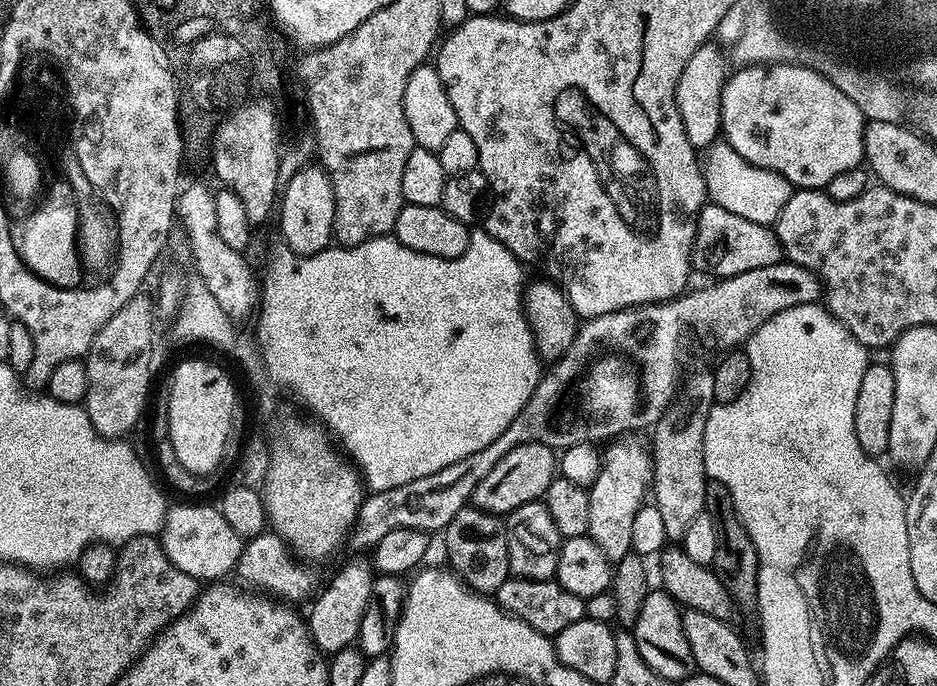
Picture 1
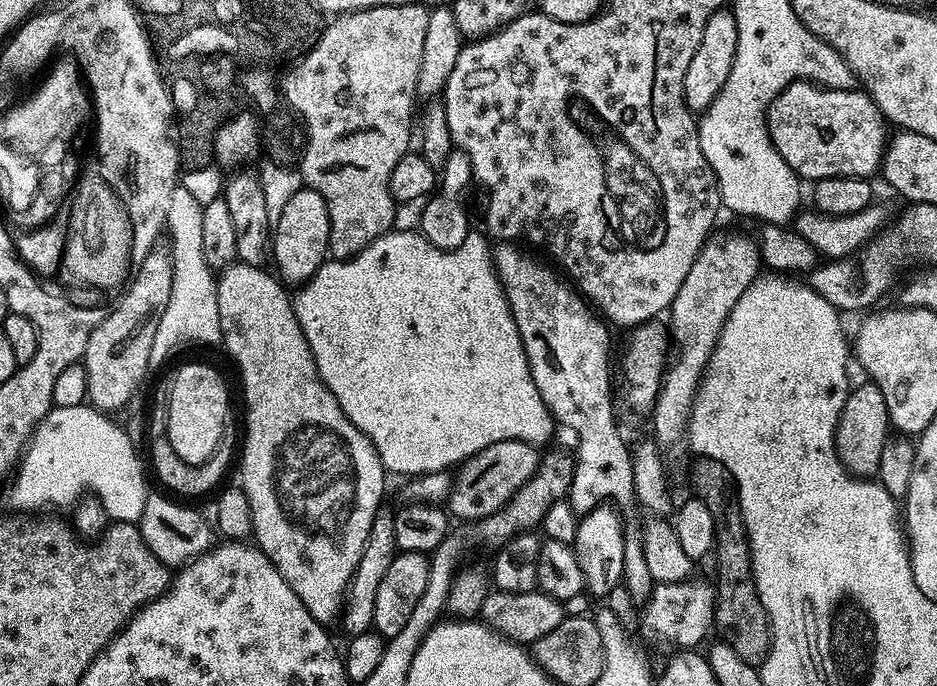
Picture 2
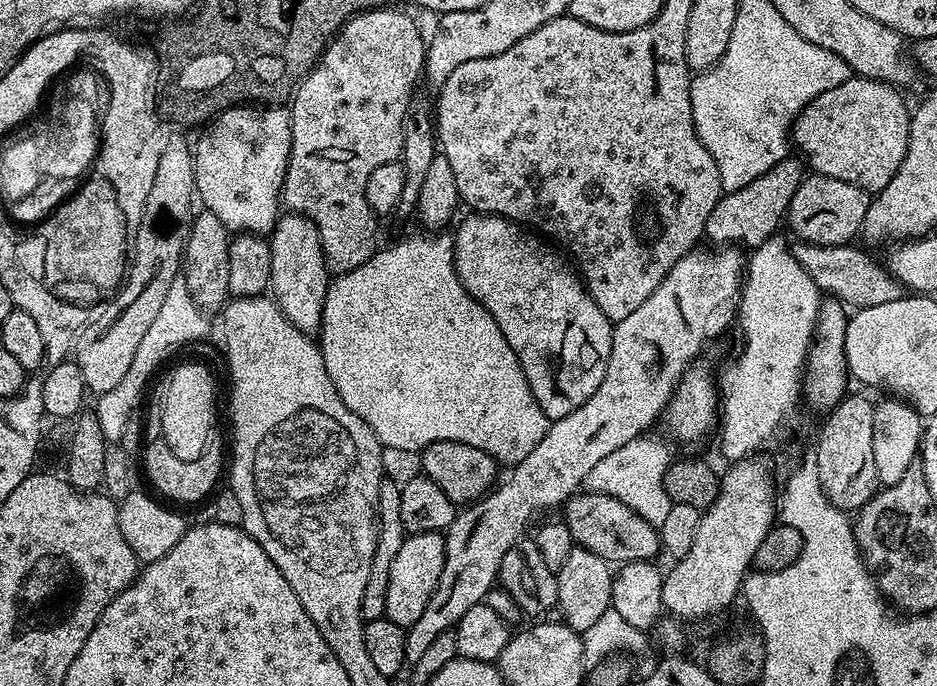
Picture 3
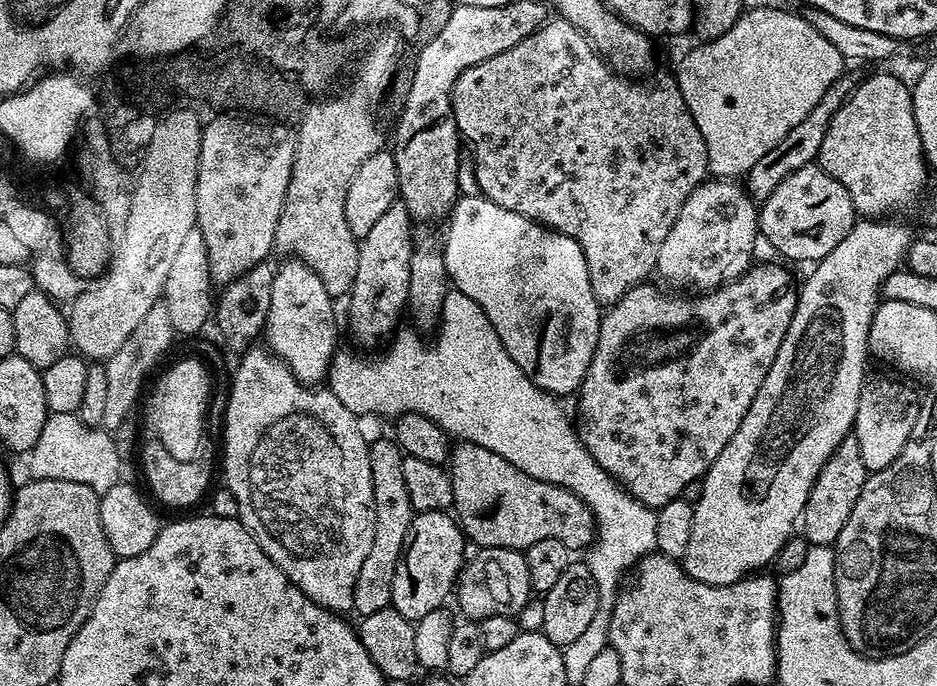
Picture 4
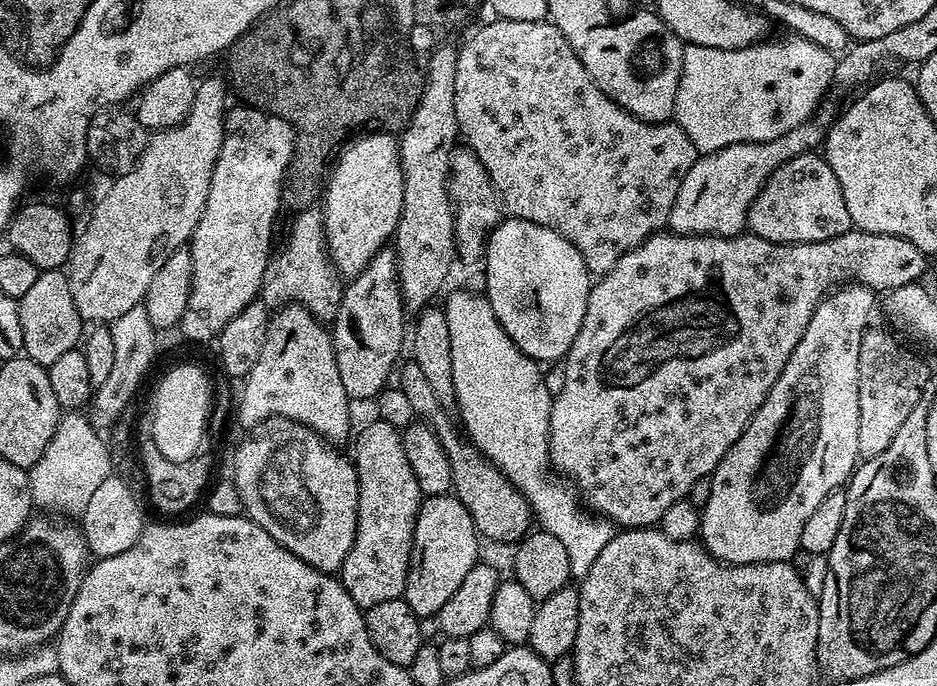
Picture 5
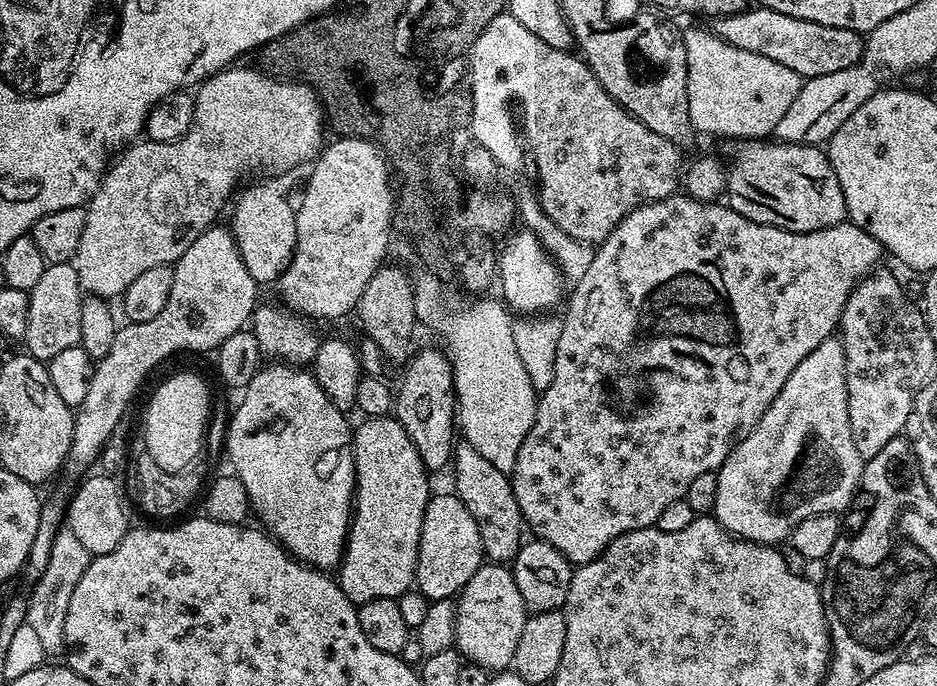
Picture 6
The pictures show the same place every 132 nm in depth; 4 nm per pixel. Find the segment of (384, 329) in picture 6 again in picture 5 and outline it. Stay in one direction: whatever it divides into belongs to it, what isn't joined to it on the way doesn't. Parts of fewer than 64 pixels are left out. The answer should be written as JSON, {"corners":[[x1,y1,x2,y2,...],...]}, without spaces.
{"corners":[[441,46,428,58,428,78,424,93,414,110,412,120,399,137,400,165,404,171,402,214,396,227,394,251,396,273,400,279,400,297,409,313,429,307,440,292,452,262,457,259,455,218,448,196,451,156,458,144,454,114,455,47]]}

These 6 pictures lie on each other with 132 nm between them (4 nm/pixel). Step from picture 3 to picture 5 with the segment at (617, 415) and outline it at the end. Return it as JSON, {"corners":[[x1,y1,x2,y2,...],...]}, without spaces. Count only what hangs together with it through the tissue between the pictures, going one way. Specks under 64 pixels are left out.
{"corners":[[816,118,794,126,786,134,761,144,735,144,726,146,717,152,705,152,697,155,694,166,686,170,686,178,682,178,682,186,678,186,678,198,674,198,674,206,670,210,667,227,678,236,739,236,748,227,748,211,758,198,762,186,790,158,811,153,823,145,826,135,825,125,820,125]]}

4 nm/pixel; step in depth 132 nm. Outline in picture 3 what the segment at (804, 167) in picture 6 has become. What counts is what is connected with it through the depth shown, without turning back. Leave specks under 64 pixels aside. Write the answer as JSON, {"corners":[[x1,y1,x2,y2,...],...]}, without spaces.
{"corners":[[808,174,800,181,798,190,794,190,794,198,790,198,786,224,792,227,795,239,805,244,846,244,861,235,869,199,869,193,850,182]]}

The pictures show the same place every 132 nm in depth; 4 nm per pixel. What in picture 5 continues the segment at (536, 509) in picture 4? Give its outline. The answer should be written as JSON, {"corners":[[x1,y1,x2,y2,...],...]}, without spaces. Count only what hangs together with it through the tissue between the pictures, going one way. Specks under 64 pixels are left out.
{"corners":[[408,362,408,365,402,368,398,372,398,387,402,390,402,394,406,394,413,413,432,428,438,442,442,442,442,450,446,450,446,458,450,458,452,492,462,502,462,506,470,510,470,518,474,518,477,533,485,541,493,540,496,544,509,544,509,546,523,540,534,524,532,509,528,507,524,495,477,450,467,435,462,434,457,421,432,393,419,366,415,362]]}

